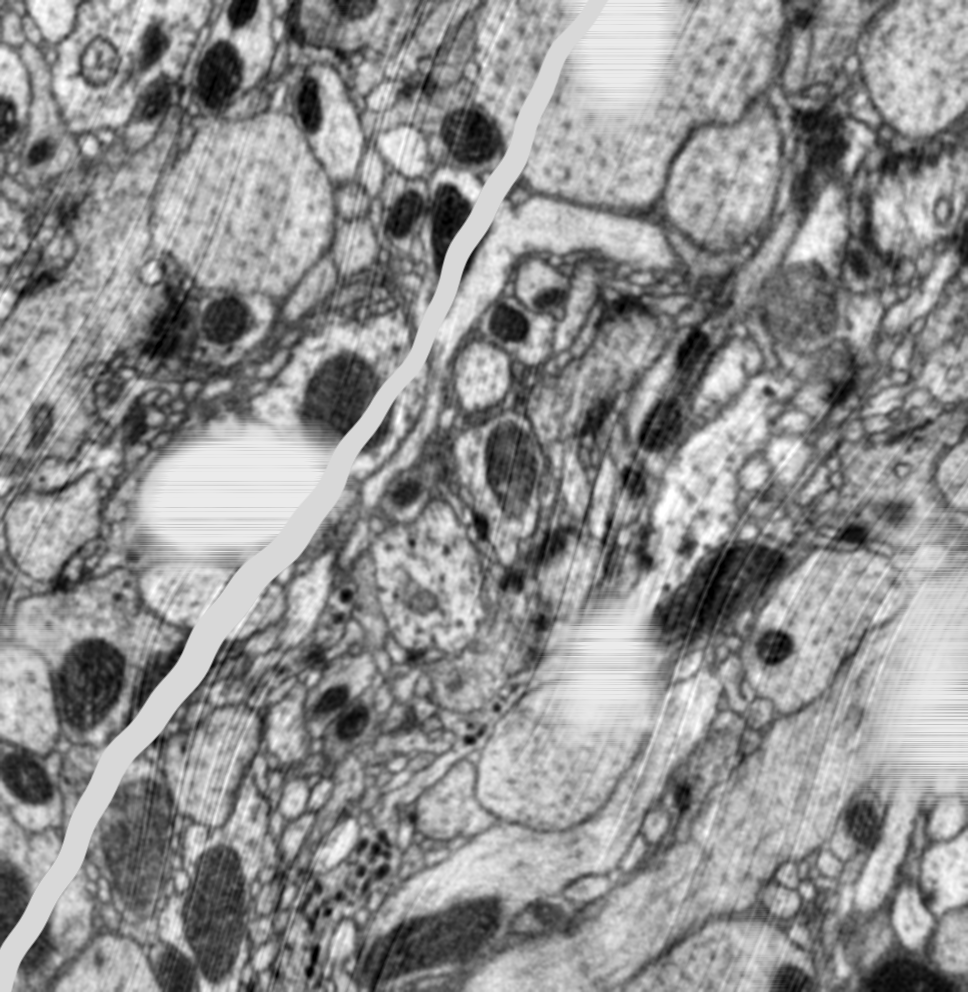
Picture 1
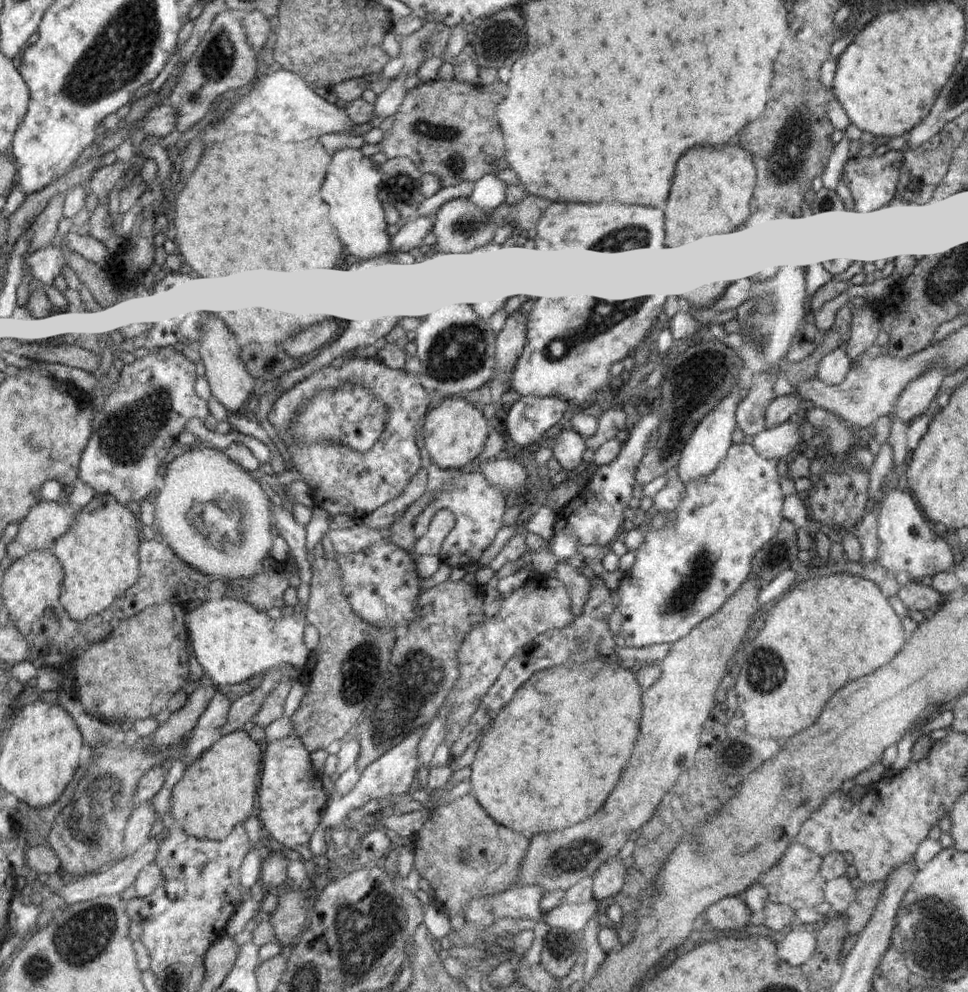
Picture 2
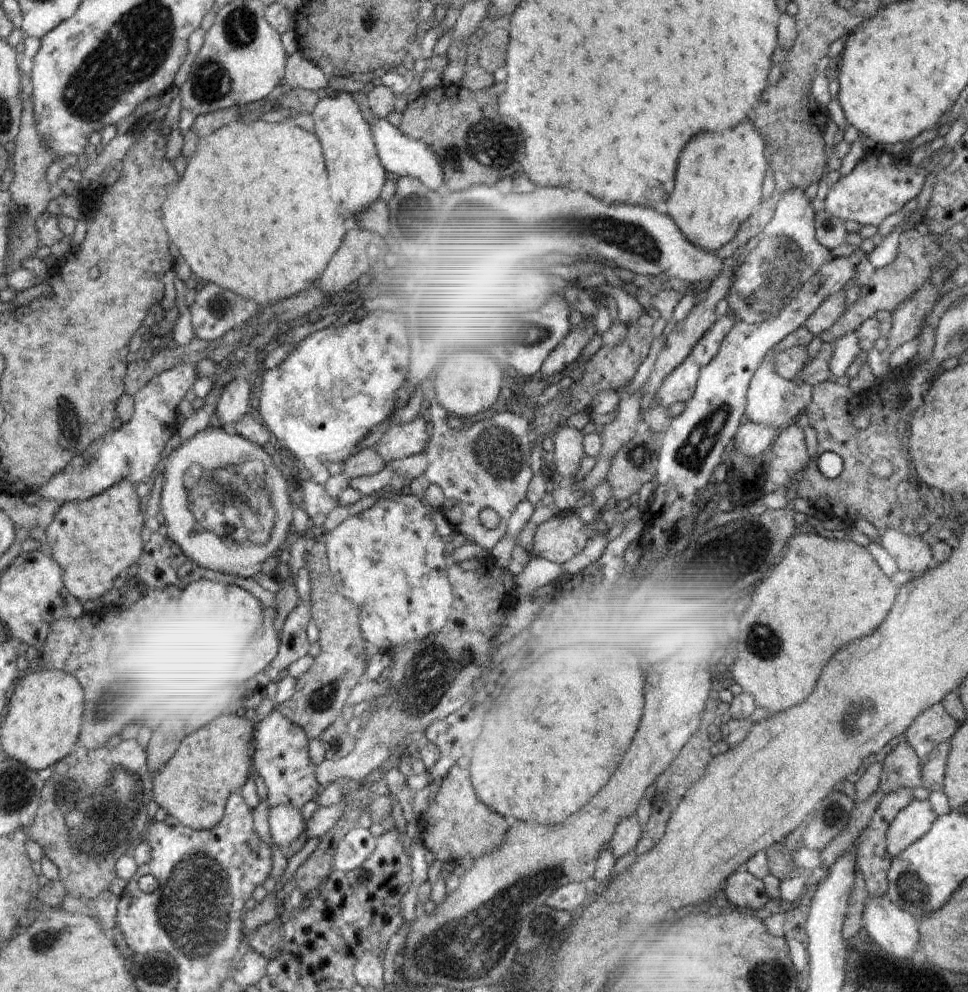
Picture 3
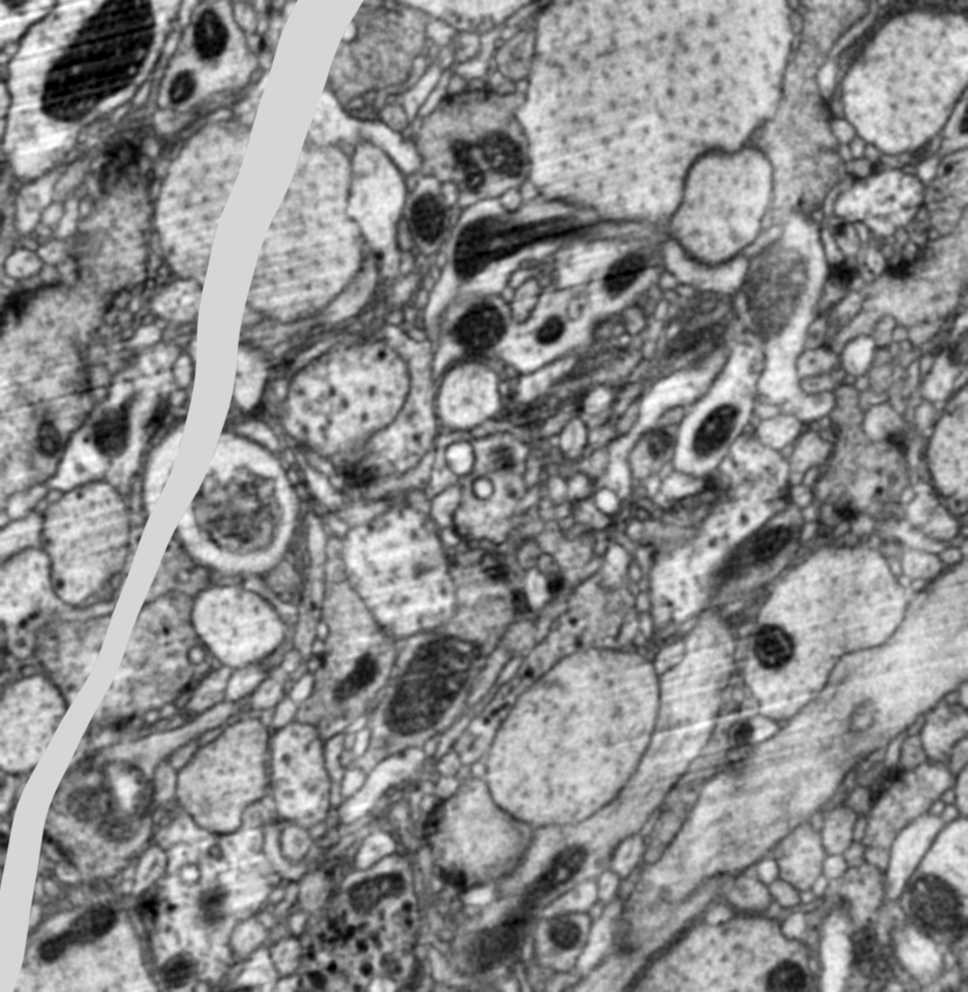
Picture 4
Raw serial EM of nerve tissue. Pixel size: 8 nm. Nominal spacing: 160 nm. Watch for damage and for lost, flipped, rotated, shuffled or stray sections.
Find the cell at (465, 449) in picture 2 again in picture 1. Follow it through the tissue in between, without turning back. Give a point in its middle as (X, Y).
(481, 375)

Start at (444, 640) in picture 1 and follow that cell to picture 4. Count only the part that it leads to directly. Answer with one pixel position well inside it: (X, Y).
(396, 563)

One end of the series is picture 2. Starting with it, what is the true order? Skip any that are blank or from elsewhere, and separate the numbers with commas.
2, 4, 3, 1

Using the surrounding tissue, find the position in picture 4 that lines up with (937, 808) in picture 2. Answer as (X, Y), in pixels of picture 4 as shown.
(943, 781)

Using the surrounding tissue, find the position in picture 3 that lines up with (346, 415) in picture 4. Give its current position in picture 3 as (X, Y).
(329, 409)

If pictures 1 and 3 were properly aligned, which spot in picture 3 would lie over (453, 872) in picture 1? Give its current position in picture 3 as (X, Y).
(468, 883)

